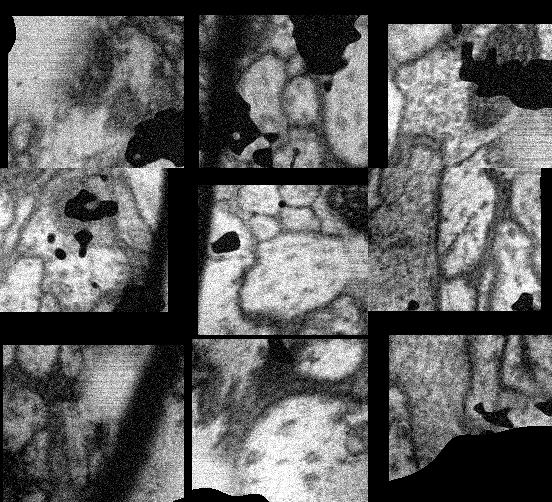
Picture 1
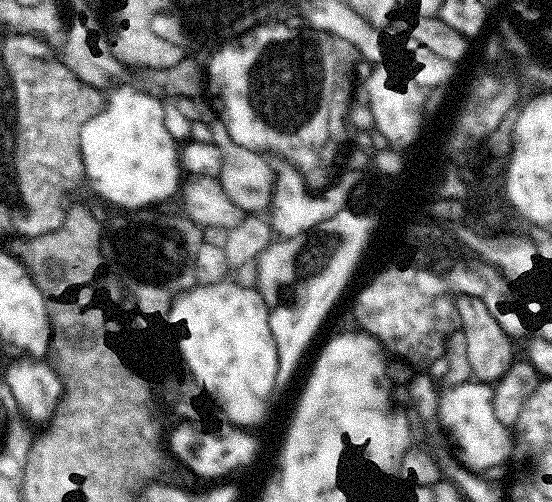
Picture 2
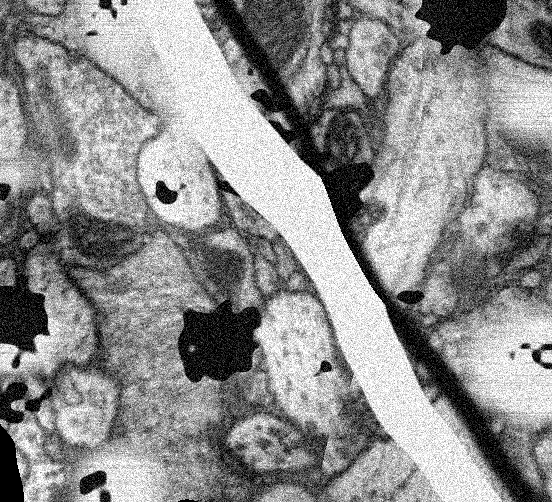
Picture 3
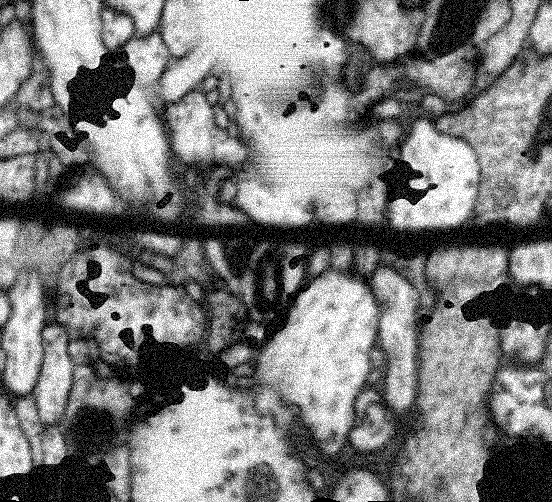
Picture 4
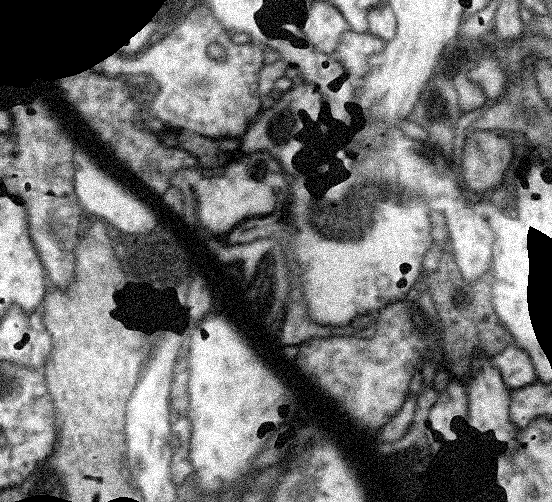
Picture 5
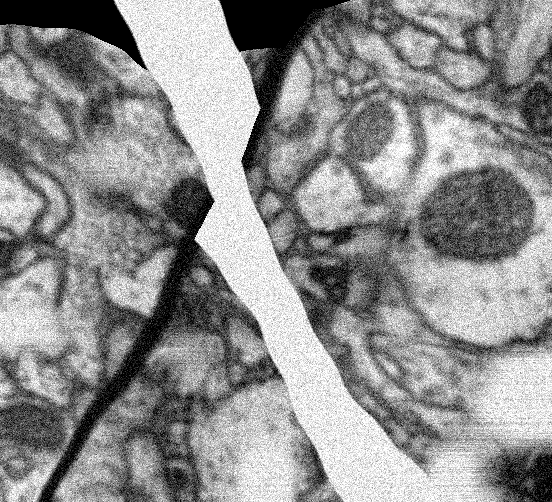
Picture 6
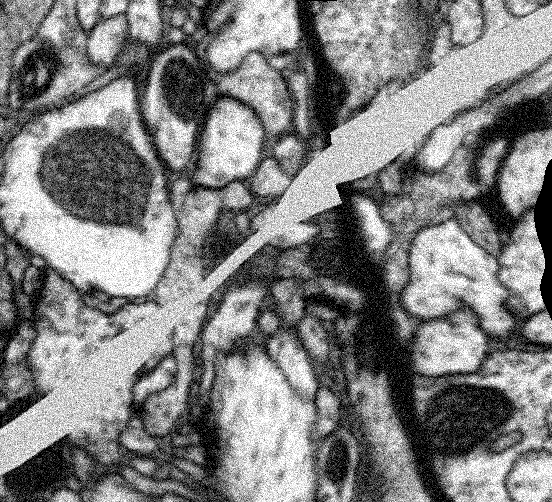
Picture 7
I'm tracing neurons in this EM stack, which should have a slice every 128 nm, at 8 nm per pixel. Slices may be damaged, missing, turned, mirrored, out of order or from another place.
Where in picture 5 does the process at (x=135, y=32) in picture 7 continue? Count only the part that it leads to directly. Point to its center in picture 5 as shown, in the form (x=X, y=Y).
(x=323, y=27)

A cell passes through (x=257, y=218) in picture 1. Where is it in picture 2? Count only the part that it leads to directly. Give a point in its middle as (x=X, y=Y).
(x=245, y=275)

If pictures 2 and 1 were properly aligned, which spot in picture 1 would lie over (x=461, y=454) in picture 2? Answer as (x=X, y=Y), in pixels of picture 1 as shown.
(x=82, y=475)

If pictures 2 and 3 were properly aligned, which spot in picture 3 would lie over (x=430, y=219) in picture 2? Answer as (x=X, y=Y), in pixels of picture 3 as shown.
(x=506, y=244)

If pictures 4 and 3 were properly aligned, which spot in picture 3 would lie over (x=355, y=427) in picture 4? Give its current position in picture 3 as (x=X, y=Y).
(x=289, y=454)

